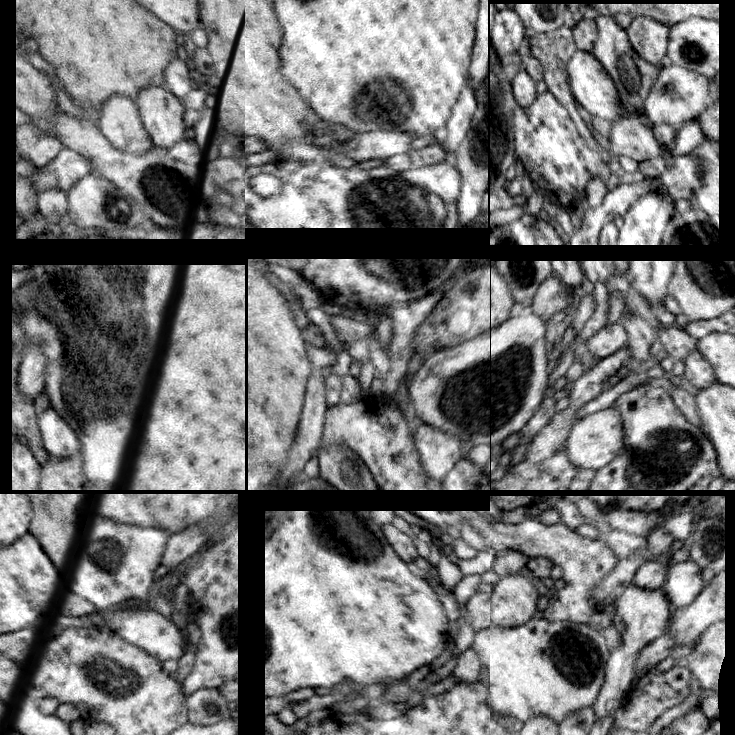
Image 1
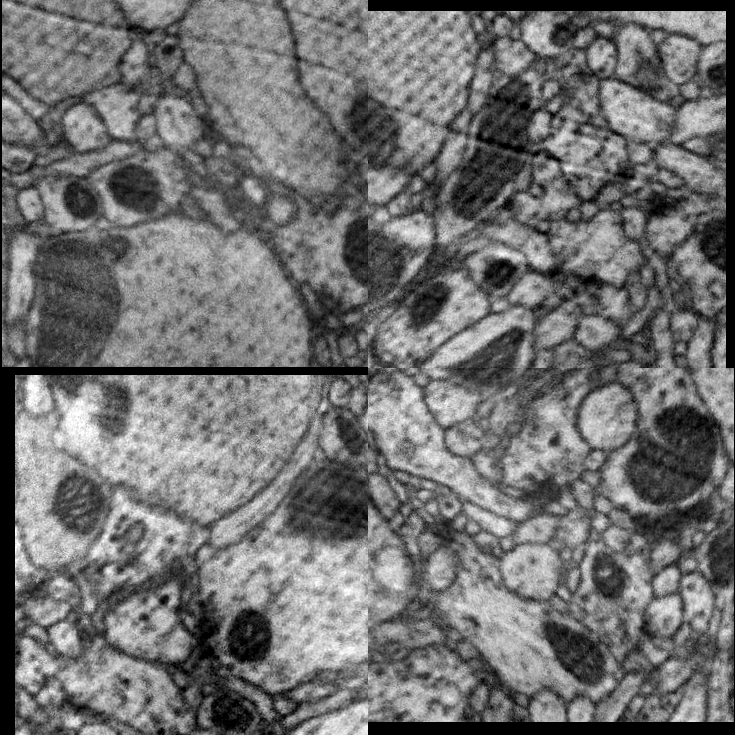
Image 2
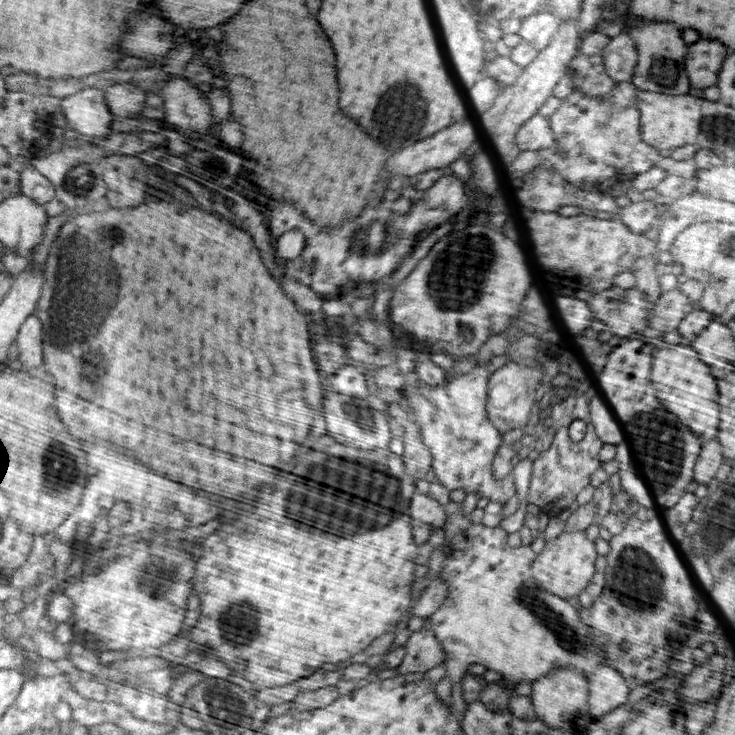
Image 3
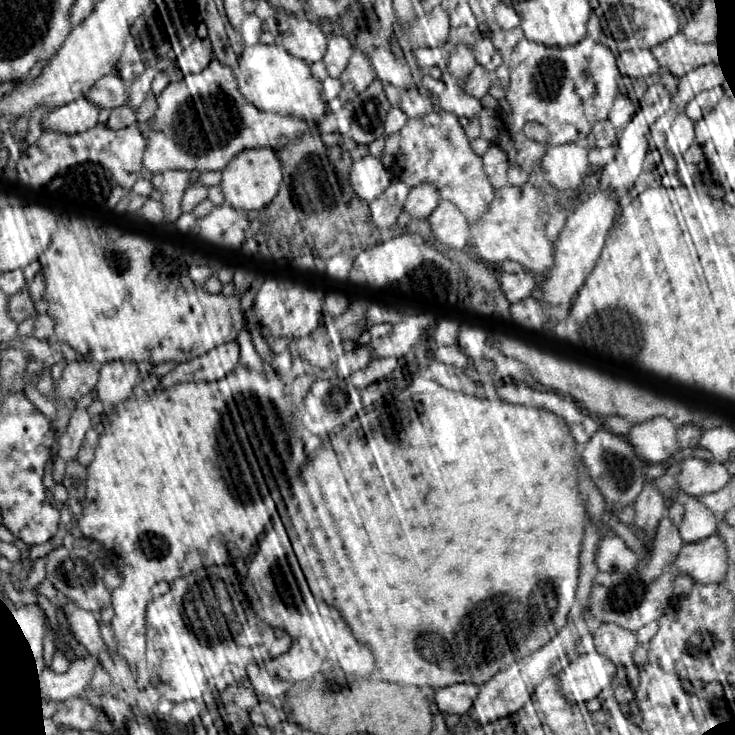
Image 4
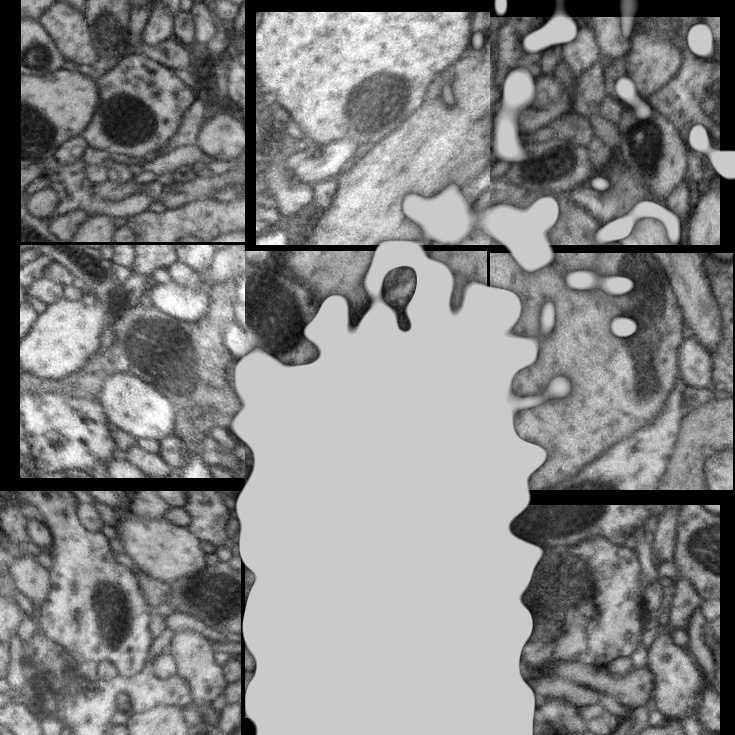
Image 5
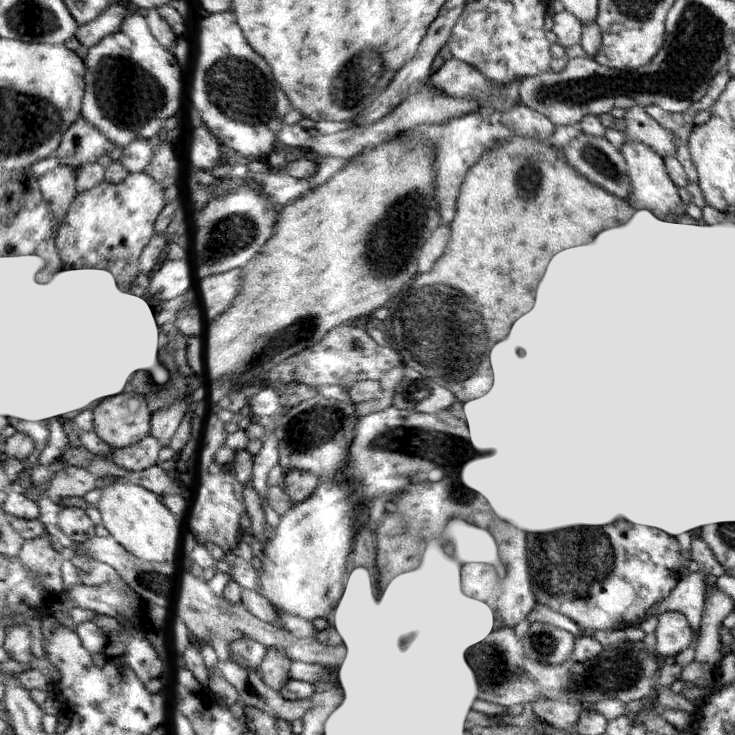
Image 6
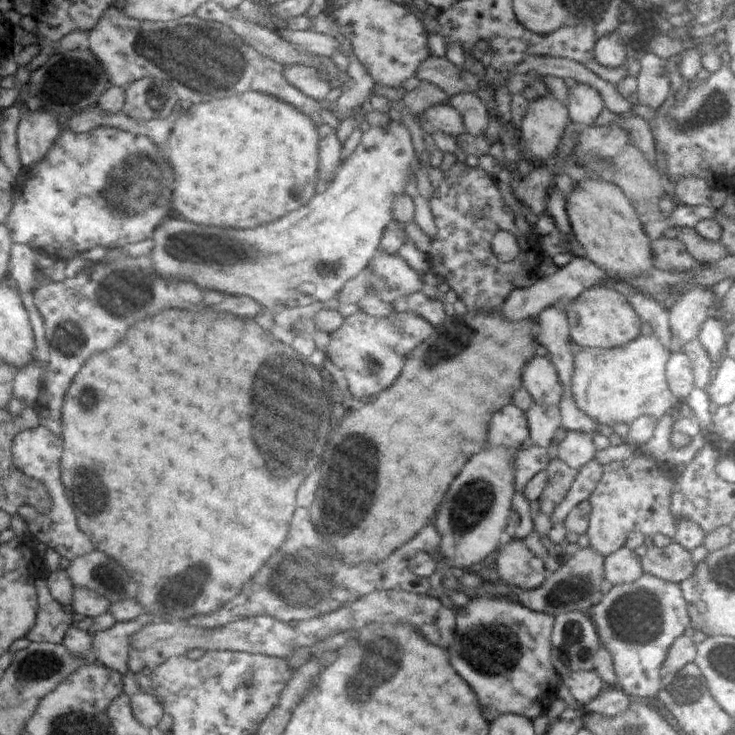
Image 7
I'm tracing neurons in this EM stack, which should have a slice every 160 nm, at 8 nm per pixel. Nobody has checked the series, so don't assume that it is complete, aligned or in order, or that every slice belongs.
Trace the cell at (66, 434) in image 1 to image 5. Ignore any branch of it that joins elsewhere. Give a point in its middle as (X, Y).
(694, 368)

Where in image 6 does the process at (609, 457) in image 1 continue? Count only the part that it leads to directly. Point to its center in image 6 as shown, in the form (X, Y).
(122, 420)

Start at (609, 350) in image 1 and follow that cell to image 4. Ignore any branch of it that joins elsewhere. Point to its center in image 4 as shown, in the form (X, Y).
(368, 179)

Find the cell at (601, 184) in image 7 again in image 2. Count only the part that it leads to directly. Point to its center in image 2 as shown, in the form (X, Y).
(532, 573)

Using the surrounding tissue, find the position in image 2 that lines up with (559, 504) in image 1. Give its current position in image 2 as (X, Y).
(582, 491)

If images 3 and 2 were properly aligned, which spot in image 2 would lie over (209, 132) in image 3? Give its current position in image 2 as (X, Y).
(190, 128)

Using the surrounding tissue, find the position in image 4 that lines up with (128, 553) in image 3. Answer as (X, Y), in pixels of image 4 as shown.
(235, 631)

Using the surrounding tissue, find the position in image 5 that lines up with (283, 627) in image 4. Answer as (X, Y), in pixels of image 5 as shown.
(578, 536)

